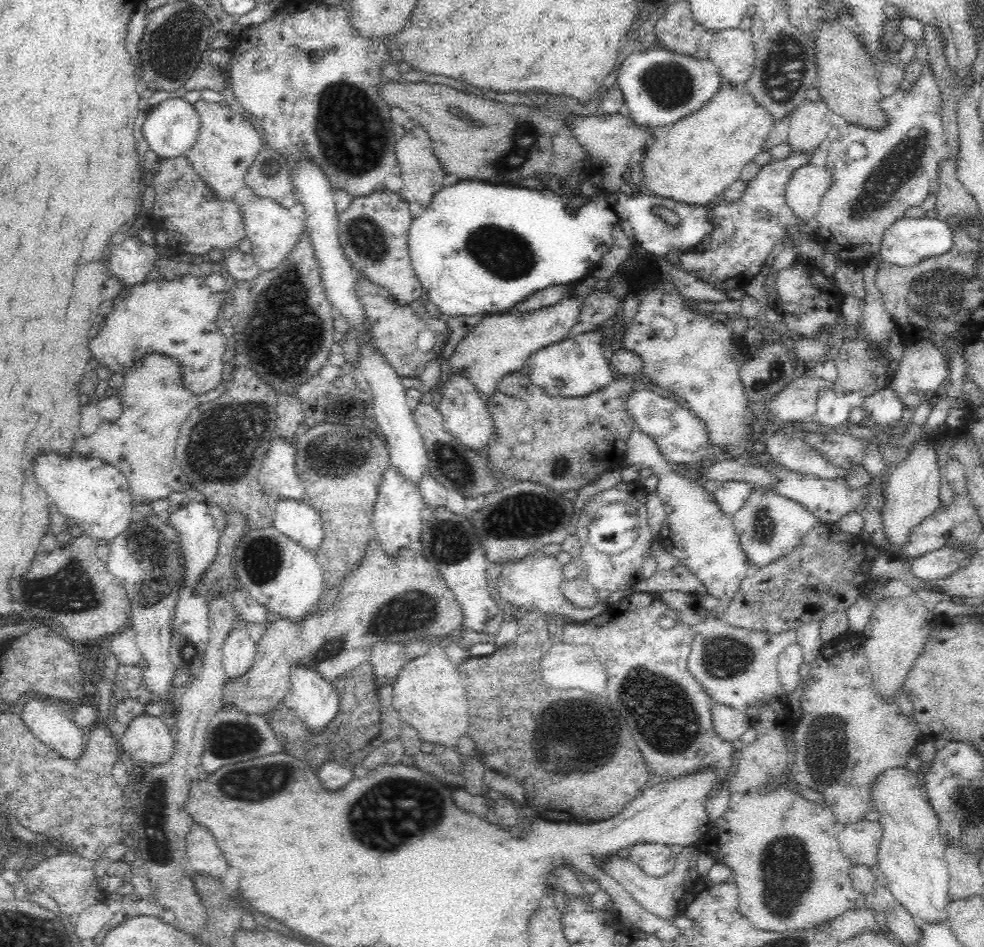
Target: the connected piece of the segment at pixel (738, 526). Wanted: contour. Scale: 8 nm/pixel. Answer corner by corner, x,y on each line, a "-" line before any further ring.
754,487
748,500
732,516
741,549
751,569
759,569
791,553
819,520
802,504
784,497
775,497
764,488

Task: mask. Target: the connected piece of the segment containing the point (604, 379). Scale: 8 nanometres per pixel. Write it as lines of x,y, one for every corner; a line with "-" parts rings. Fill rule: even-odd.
601,328
578,329
574,338
567,338
537,350
527,360
525,377
528,383
539,386
544,393
553,397
585,397
602,390
614,382
613,367
601,349
605,330

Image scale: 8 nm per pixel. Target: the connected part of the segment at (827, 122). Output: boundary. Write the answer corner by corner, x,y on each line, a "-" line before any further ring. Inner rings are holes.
822,98
816,102
806,100
791,114
786,141
792,147
792,153
813,156
828,132
837,125
836,116

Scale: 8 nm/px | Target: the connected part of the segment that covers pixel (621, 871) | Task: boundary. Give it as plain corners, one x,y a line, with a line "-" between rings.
693,845
683,847
681,853
678,856
676,867
670,874
660,877
651,876
645,873
637,864
630,861
626,854
617,854
608,856
604,859
602,869
612,875
614,879
620,881
624,887
624,890
644,909
650,912
650,914
656,915
658,918
675,918
678,914
678,900
674,898
674,891
678,886
685,883
688,871
693,869
697,864
697,856
699,850

